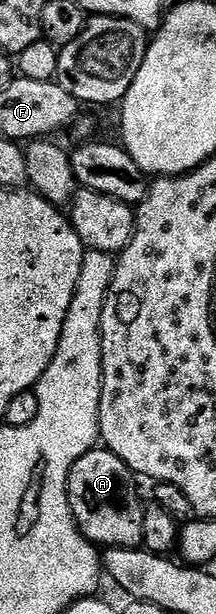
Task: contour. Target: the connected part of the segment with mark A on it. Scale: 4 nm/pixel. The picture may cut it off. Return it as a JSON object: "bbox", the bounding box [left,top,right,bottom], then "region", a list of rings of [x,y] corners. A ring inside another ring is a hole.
{"bbox":[68,449,146,549],"region":[[[95,449],[76,461],[68,477],[68,501],[82,535],[102,549],[142,547],[146,507],[138,496],[136,476],[116,453]]]}

